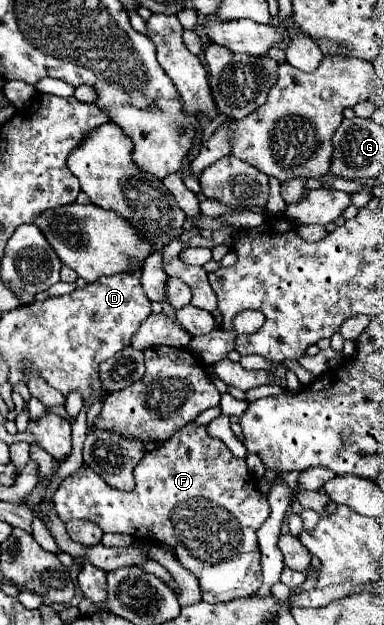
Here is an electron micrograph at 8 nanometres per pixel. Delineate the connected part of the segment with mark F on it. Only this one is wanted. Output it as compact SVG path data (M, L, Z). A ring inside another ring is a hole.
M186 425L178 429L164 445L146 453L134 467L136 487L130 493L112 489L90 469L82 465L70 477L66 477L54 493L54 505L62 521L86 519L96 523L104 533L124 533L152 543L164 543L174 549L176 559L192 571L200 581L202 599L206 603L226 603L238 597L254 595L262 585L260 553L256 531L270 515L266 497L256 489L256 481L250 475L246 461L236 459L228 447L214 437L208 437L206 427Z

